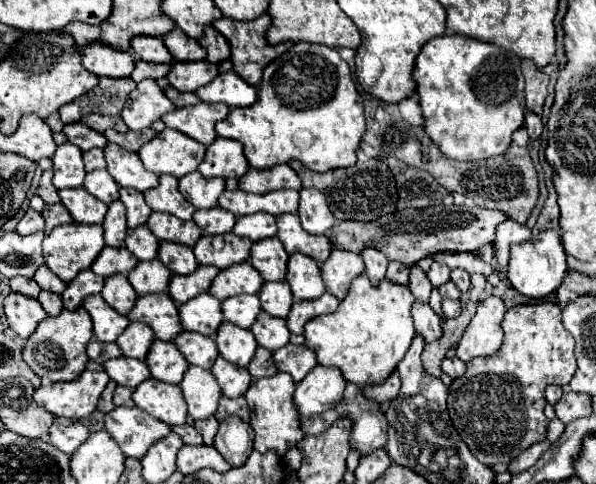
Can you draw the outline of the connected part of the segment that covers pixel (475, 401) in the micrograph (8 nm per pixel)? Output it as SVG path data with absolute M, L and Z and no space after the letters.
M552 301L510 307L502 319L504 343L500 351L496 351L492 357L472 359L466 373L452 381L448 389L448 415L458 435L480 463L488 467L496 463L510 463L520 451L546 439L548 419L544 415L544 391L548 385L568 385L576 371L574 337L564 329L560 313L562 309Z

